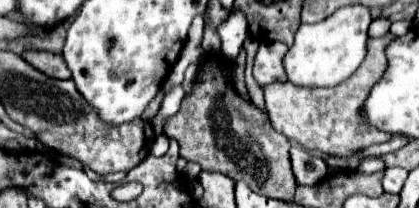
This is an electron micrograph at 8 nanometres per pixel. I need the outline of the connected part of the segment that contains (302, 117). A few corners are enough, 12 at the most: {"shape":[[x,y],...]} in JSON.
{"shape":[[392,33],[368,39],[336,87],[266,85],[272,127],[304,149],[348,157],[390,141],[360,107],[388,67]]}

